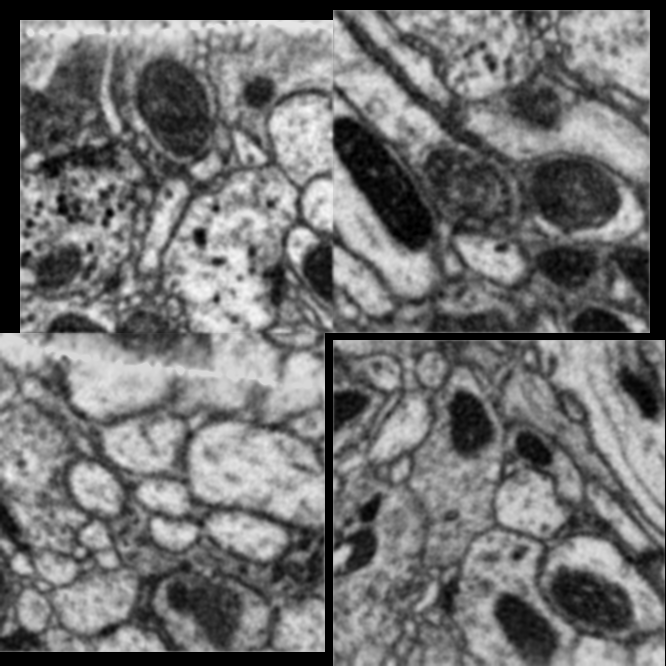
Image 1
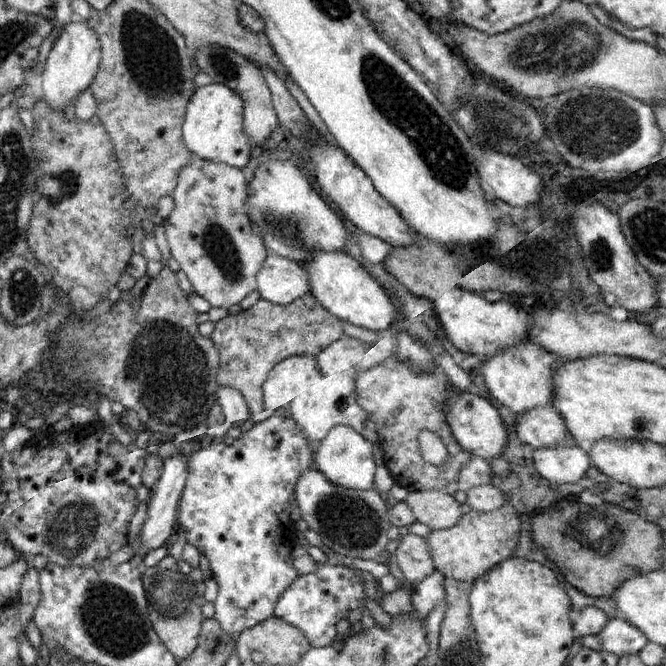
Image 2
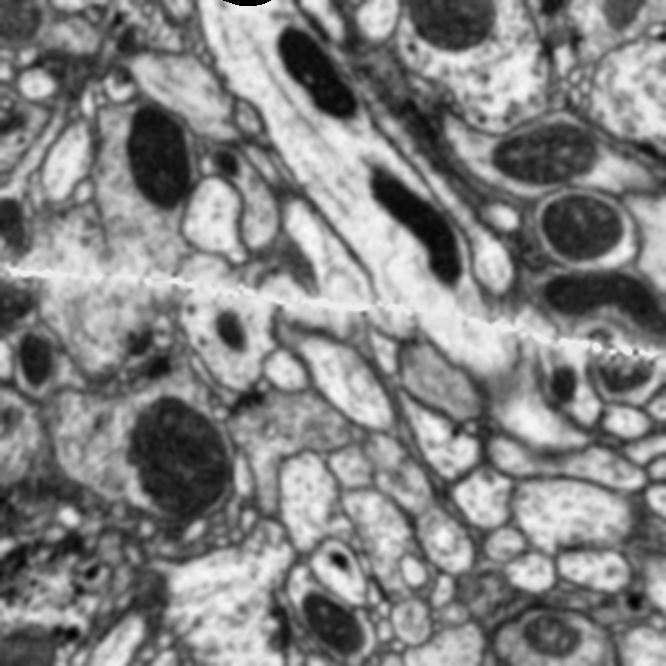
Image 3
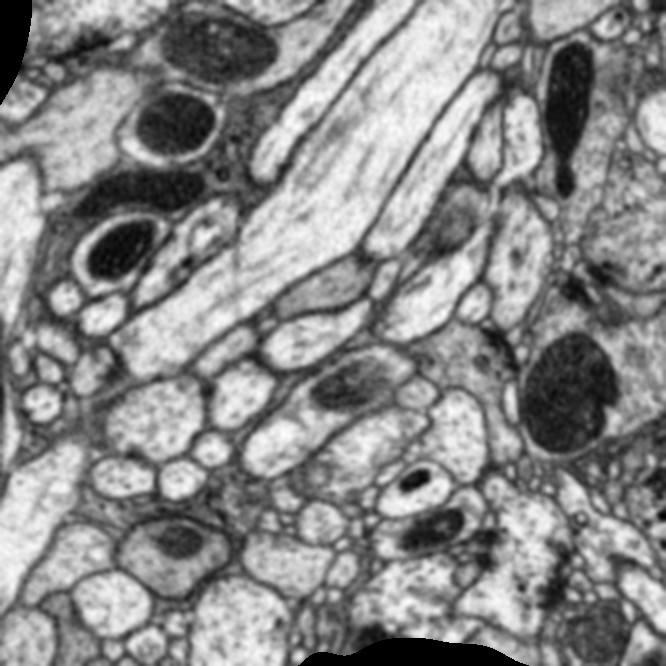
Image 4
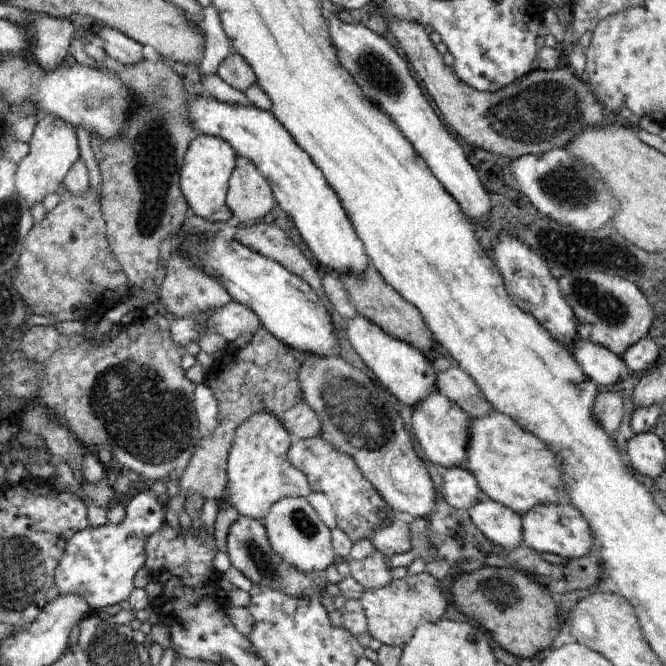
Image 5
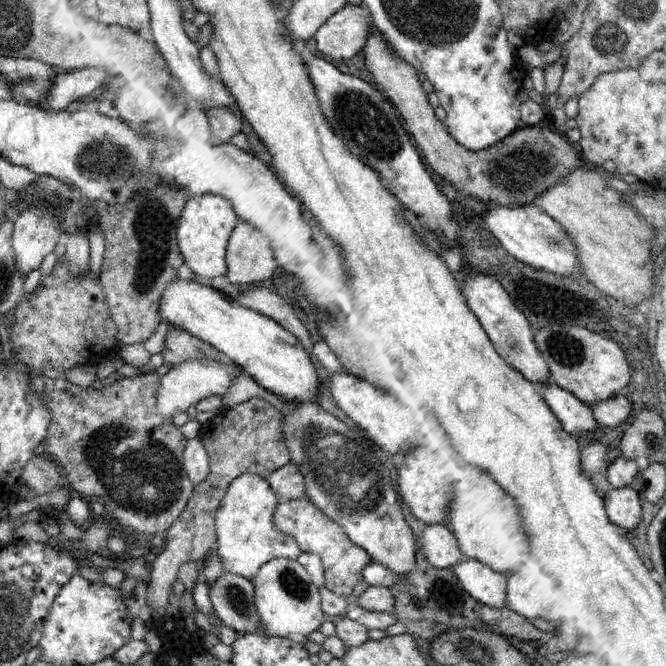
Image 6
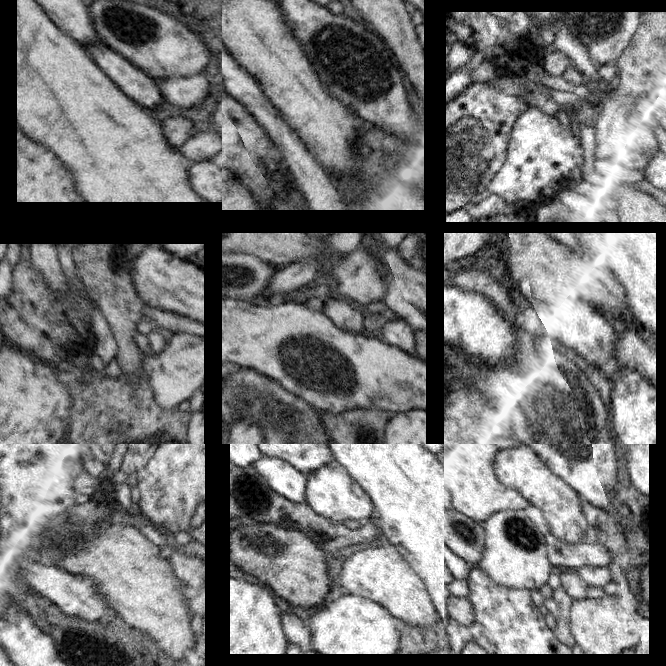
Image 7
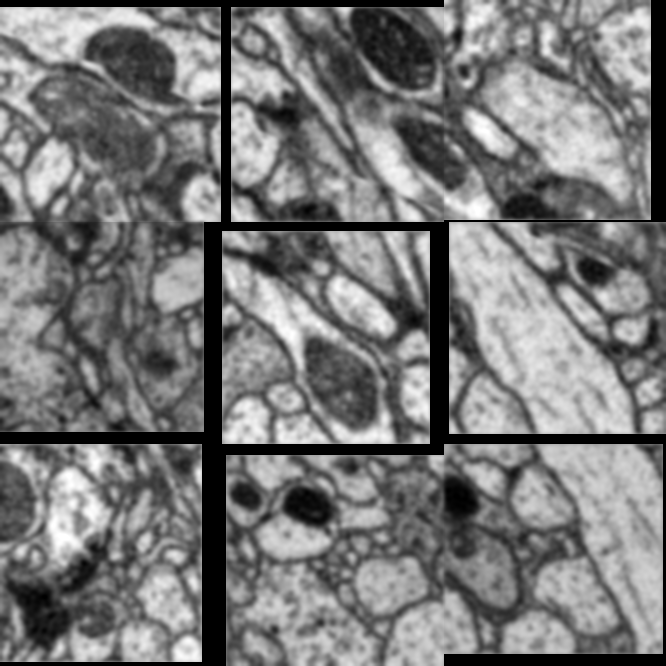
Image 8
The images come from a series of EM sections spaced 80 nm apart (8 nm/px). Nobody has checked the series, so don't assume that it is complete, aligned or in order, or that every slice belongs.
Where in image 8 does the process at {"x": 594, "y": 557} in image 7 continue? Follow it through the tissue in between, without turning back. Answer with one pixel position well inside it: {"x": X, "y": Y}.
{"x": 352, "y": 518}

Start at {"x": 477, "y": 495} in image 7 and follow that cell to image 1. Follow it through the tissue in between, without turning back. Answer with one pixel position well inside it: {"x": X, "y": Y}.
{"x": 308, "y": 136}

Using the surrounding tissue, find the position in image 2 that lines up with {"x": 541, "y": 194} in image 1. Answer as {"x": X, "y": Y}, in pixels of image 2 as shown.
{"x": 571, "y": 127}

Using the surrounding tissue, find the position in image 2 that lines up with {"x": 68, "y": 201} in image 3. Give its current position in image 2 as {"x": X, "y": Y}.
{"x": 72, "y": 128}

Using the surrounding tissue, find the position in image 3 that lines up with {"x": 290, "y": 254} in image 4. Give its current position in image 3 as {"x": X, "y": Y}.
{"x": 468, "y": 347}

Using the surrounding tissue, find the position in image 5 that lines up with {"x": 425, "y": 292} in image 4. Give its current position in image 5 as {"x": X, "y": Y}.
{"x": 301, "y": 307}

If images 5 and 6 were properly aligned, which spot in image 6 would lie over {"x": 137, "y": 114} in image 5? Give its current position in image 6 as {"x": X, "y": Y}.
{"x": 138, "y": 169}

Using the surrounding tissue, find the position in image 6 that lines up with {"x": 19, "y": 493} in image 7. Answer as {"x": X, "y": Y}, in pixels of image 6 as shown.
{"x": 459, "y": 104}

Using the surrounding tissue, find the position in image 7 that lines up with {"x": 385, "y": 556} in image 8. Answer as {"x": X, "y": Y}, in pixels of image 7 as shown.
{"x": 593, "y": 595}

